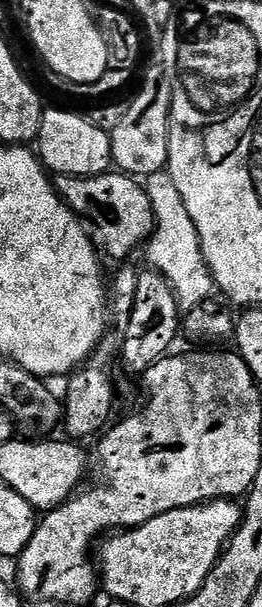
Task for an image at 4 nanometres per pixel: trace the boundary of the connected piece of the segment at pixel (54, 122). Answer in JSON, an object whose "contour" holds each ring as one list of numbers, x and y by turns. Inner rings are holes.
{"contour":[[48,107,44,111,39,127,37,155,48,173,55,176,99,176,113,168,108,129,98,128,93,121,75,112,66,112,63,108]]}

